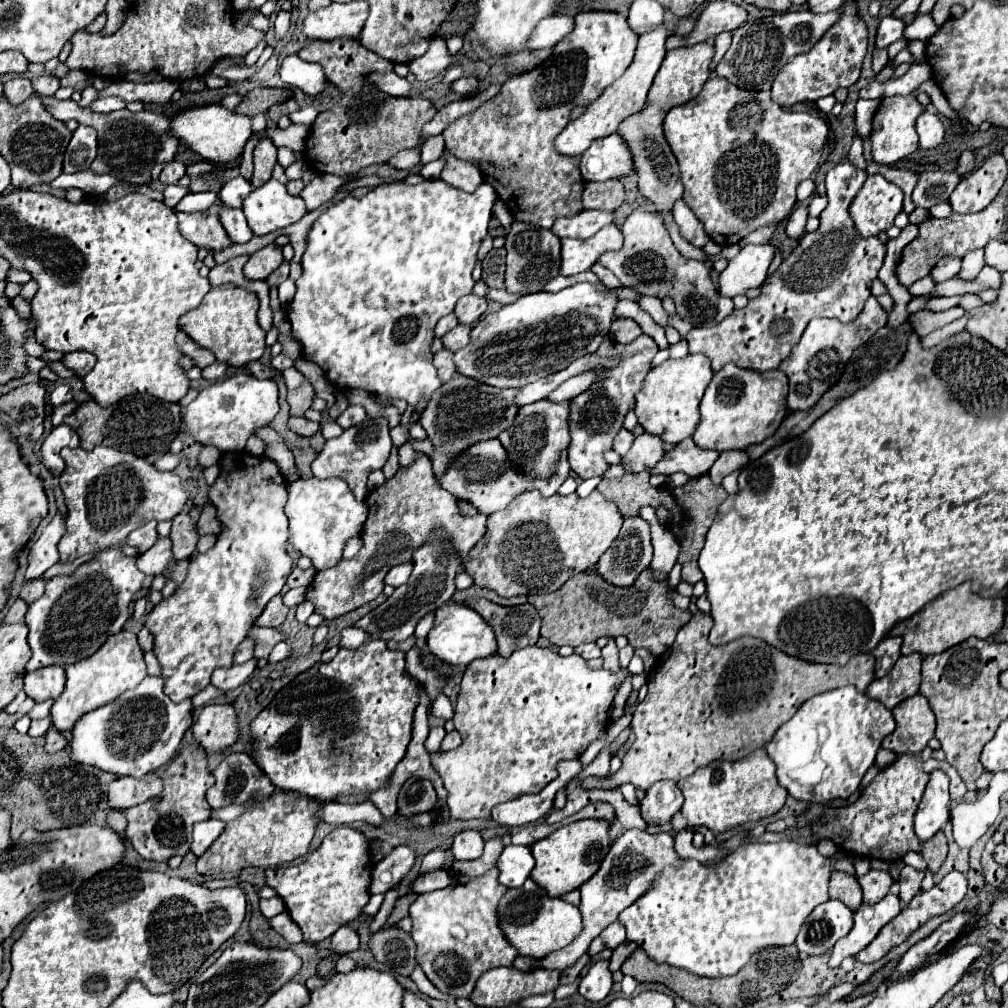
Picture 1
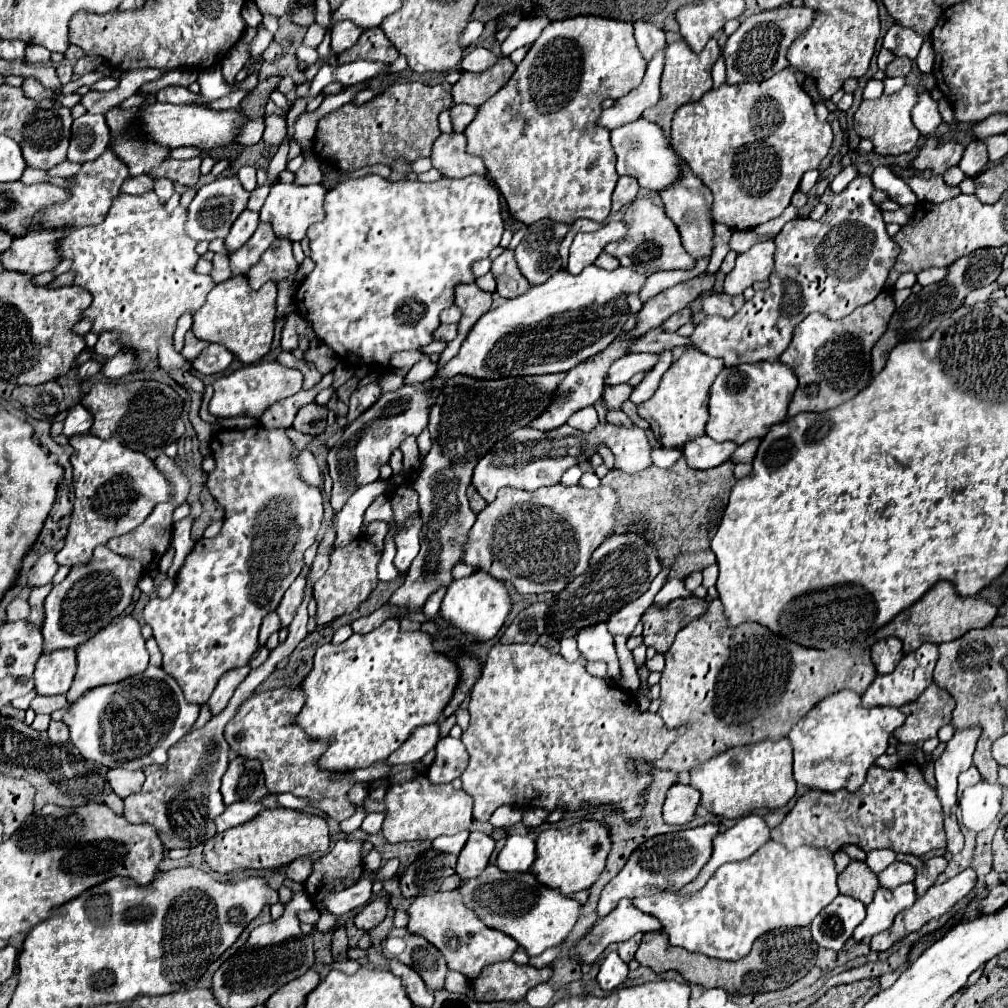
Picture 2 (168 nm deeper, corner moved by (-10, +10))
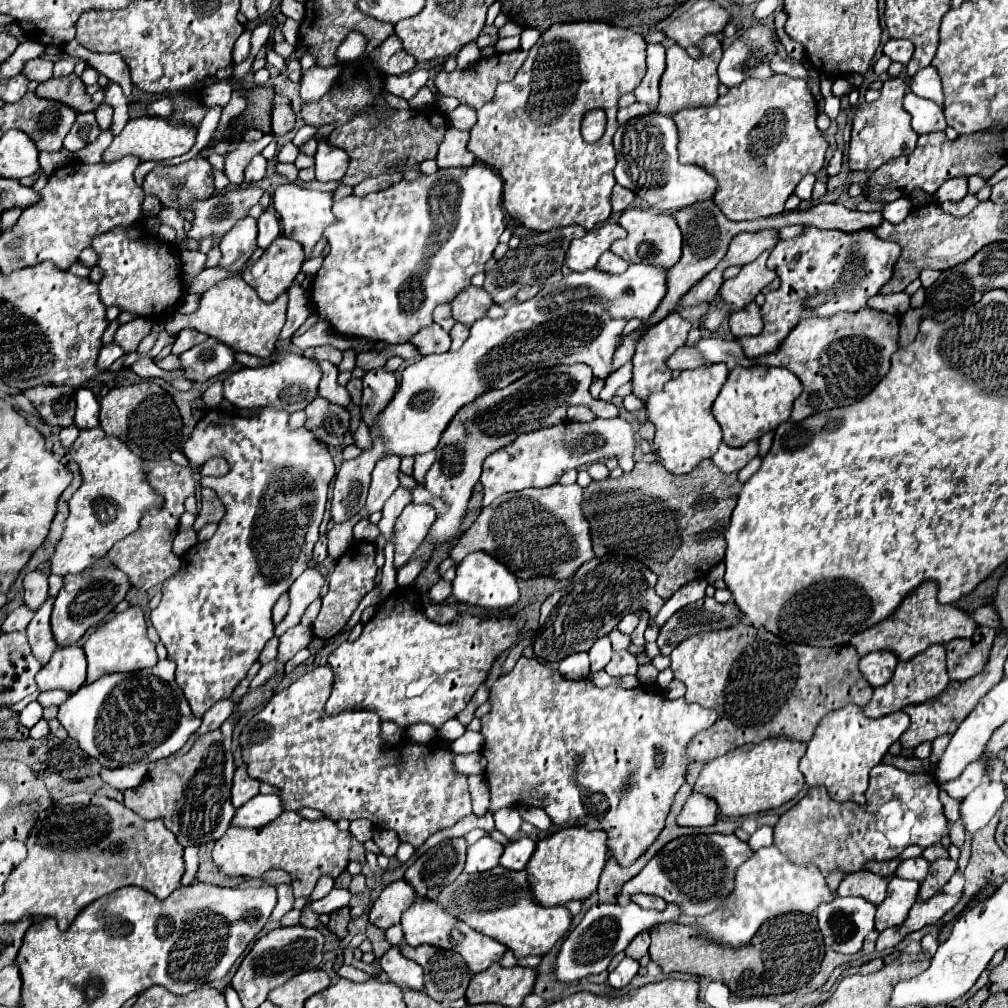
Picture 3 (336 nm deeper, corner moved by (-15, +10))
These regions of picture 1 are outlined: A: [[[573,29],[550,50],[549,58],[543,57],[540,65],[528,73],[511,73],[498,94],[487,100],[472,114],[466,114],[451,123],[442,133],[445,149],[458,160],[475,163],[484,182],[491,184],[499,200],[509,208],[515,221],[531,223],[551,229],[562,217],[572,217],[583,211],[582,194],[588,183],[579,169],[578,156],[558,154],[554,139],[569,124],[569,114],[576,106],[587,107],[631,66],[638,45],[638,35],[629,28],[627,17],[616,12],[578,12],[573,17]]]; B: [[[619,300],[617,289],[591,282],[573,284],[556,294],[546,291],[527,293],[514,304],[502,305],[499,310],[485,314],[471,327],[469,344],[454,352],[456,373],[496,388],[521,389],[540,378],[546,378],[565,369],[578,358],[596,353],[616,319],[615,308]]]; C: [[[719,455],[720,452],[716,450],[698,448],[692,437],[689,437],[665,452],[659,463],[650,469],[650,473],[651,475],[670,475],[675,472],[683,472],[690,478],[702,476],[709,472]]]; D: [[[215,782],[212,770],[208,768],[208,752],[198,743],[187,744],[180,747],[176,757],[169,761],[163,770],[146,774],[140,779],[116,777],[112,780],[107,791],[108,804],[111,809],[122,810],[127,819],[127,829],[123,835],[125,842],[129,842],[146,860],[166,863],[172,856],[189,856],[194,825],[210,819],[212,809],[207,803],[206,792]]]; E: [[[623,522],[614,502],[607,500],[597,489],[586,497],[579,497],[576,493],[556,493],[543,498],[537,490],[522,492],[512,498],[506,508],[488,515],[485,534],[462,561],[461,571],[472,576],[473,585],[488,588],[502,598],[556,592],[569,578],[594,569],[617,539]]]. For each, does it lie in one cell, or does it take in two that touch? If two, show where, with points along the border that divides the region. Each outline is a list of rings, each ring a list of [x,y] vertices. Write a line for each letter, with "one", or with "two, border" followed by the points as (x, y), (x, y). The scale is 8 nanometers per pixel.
A: one
B: one
C: one
D: two, border (156, 772), (163, 781), (160, 794), (142, 803), (127, 807), (123, 811)
E: one

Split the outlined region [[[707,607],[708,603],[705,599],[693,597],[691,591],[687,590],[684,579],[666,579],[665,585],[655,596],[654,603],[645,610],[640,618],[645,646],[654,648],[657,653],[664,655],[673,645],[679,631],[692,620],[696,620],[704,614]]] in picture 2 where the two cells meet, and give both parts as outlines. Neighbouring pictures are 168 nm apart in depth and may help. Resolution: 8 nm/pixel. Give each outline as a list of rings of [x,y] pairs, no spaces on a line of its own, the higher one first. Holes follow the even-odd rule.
[[[666,579],[665,585],[655,596],[654,603],[666,604],[678,598],[692,597],[691,591],[687,590],[684,579]]]
[[[697,597],[678,598],[666,604],[653,603],[640,618],[645,646],[664,655],[680,630],[707,611],[708,603]]]

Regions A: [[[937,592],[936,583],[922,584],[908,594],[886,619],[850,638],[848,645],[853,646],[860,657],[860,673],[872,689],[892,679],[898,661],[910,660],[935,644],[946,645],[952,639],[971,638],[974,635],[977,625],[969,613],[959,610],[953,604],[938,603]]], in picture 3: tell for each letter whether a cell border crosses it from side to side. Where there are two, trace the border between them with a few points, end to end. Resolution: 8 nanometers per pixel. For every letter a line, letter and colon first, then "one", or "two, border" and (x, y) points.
A: two, border (860, 657), (869, 651), (887, 650), (891, 651), (899, 660)

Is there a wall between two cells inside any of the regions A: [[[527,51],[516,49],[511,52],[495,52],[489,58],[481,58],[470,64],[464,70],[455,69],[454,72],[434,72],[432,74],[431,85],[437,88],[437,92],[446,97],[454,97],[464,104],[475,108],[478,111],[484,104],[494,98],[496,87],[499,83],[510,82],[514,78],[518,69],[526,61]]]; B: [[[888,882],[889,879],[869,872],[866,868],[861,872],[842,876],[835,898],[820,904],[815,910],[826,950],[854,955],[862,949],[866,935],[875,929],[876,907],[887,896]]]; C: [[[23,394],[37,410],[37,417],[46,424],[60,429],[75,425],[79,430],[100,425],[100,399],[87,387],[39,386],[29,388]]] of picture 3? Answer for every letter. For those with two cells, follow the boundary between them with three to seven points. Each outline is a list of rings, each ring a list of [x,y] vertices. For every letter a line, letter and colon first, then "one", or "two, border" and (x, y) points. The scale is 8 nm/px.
A: one
B: two, border (836, 895), (856, 895), (867, 899), (876, 906)
C: two, border (75, 389), (73, 418), (75, 424)

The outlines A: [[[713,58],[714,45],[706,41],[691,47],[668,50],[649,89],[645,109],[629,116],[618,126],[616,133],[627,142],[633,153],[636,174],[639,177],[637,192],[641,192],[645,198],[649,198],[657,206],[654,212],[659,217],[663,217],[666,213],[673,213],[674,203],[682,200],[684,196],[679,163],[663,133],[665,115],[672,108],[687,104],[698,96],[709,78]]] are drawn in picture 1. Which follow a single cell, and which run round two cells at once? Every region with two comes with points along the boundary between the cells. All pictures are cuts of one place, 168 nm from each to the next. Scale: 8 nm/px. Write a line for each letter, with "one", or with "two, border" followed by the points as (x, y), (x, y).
A: one

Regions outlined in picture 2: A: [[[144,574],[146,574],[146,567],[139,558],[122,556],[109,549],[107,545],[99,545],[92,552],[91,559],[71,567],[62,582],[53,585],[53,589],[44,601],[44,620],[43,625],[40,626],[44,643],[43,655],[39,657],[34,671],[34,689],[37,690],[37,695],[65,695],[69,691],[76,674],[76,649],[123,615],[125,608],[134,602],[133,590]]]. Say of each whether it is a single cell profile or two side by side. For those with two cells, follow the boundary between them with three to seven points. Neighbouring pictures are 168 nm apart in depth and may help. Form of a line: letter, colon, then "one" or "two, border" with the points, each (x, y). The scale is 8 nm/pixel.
A: two, border (75, 649), (64, 648), (43, 654)

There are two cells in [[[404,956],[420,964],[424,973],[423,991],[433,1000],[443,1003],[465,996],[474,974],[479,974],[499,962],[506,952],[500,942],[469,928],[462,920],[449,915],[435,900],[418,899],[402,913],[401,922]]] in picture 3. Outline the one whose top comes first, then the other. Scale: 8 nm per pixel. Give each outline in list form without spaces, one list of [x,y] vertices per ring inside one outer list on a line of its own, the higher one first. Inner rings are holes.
[[[418,899],[413,902],[402,913],[400,924],[404,934],[404,943],[408,946],[420,947],[427,944],[457,952],[463,956],[472,975],[479,974],[488,969],[491,964],[499,962],[507,950],[500,942],[484,936],[481,932],[469,928],[462,920],[457,920],[455,916],[449,915],[449,912],[445,911],[445,908],[441,908],[435,900]]]
[[[404,941],[401,944],[402,950],[404,950],[404,956],[413,962],[417,962],[423,968],[423,991],[426,995],[437,1002],[443,1003],[444,1007],[448,1002],[458,1000],[458,998],[465,996],[466,989],[468,989],[473,975],[461,954],[427,944],[423,944],[420,947],[408,946]]]

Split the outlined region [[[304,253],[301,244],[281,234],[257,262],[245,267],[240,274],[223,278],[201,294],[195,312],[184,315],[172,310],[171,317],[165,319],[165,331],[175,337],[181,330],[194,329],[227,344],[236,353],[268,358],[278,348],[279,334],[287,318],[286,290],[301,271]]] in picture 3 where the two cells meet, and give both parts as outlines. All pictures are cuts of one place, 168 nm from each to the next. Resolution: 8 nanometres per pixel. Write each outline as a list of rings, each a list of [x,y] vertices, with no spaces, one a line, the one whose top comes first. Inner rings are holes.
[[[281,234],[260,259],[245,267],[240,275],[262,301],[272,303],[295,283],[303,266],[304,253],[301,244]]]
[[[242,275],[223,278],[208,291],[201,294],[198,308],[192,314],[172,310],[171,317],[165,319],[165,331],[177,336],[181,330],[194,329],[207,337],[227,344],[237,352],[245,352],[259,358],[268,358],[278,348],[279,334],[287,318],[288,294],[283,292],[272,303],[265,303],[258,297],[256,290],[246,284]]]

